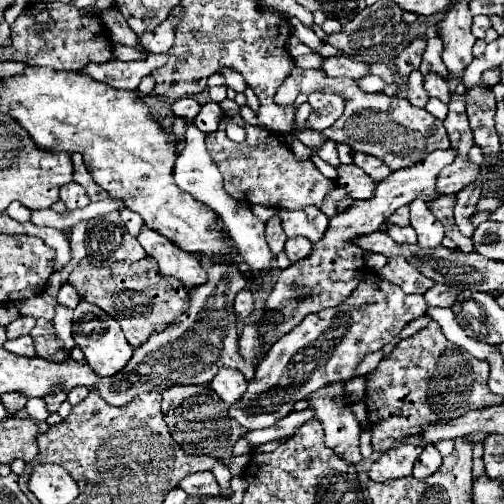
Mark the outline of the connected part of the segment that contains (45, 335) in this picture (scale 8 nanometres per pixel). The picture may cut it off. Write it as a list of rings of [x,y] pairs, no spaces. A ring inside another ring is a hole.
[[[36,321],[30,335],[34,339],[34,347],[40,357],[48,357],[50,361],[60,361],[60,357],[68,357],[68,353],[60,349],[60,343],[56,341],[56,333],[50,321]]]

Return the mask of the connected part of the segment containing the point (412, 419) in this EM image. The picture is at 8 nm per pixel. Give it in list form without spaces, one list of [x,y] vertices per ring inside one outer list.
[[[430,321],[416,335],[402,339],[390,357],[380,361],[370,373],[366,383],[372,449],[384,453],[398,447],[406,437],[422,435],[426,423],[448,421],[472,409],[482,409],[492,397],[486,387],[488,369],[488,361],[476,359],[468,351],[452,345],[436,321]]]

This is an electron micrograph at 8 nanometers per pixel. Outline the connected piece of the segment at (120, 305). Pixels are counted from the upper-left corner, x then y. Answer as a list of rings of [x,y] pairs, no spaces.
[[[84,257],[70,273],[68,281],[76,287],[80,299],[98,305],[120,323],[132,347],[140,347],[154,329],[164,329],[164,325],[176,321],[188,307],[188,293],[182,281],[164,277],[152,257],[138,263],[112,263],[108,267],[96,267]]]

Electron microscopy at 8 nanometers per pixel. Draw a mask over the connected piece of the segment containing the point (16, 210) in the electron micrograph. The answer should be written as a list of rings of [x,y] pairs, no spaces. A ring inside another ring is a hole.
[[[10,203],[10,207],[6,209],[6,213],[12,217],[12,219],[16,219],[16,221],[20,221],[20,223],[24,223],[24,221],[28,221],[30,219],[30,209],[26,209],[24,205],[20,205],[20,203]]]

